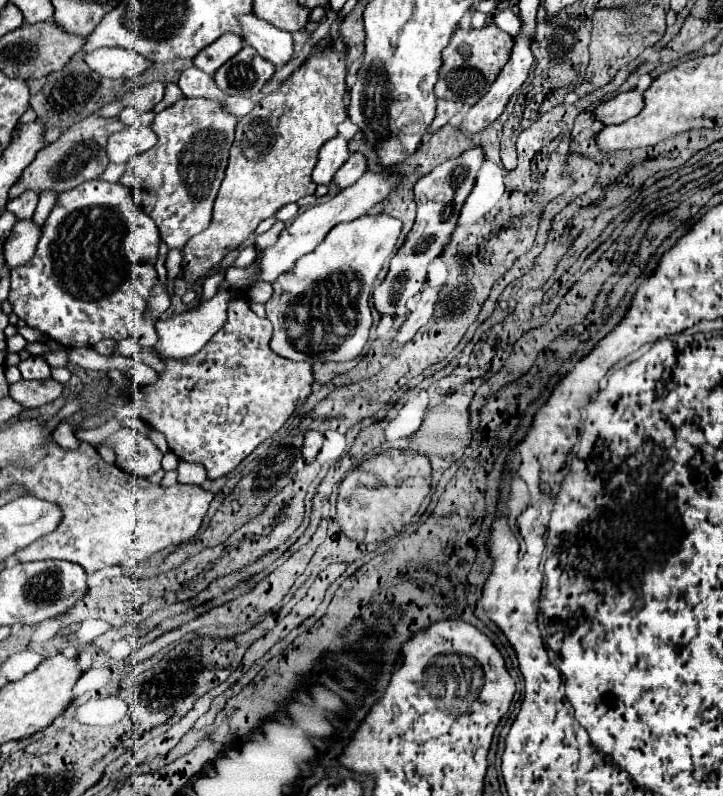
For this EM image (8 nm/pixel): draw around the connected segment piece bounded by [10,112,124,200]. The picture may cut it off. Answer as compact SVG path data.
M92 112L86 118L82 118L80 122L76 122L74 126L66 128L58 140L54 140L50 146L42 148L36 154L32 164L22 174L22 180L18 180L18 184L14 184L14 188L10 188L10 200L18 198L26 190L34 190L38 194L44 190L66 192L66 190L80 186L82 182L100 178L104 168L108 166L106 140L110 134L120 132L122 128L124 128L124 124L120 122L118 116L102 118L98 112Z

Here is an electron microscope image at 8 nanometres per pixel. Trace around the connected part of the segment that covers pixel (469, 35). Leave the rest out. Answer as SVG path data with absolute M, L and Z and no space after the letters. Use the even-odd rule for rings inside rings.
M486 24L482 30L456 30L442 54L444 64L442 76L434 88L436 98L474 106L490 90L492 82L508 62L512 46L512 36L500 30L496 24Z

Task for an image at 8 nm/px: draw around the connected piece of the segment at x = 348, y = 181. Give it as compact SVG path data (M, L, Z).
M352 154L352 156L344 162L344 166L336 172L332 184L334 184L336 188L340 188L340 190L342 190L342 188L348 188L348 186L352 186L364 172L366 172L366 160L364 160L364 156L362 156L362 154Z

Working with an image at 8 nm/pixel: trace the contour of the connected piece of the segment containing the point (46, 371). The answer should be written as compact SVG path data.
M30 356L28 360L20 362L18 368L20 368L24 380L46 380L46 378L50 378L50 366L38 356Z

